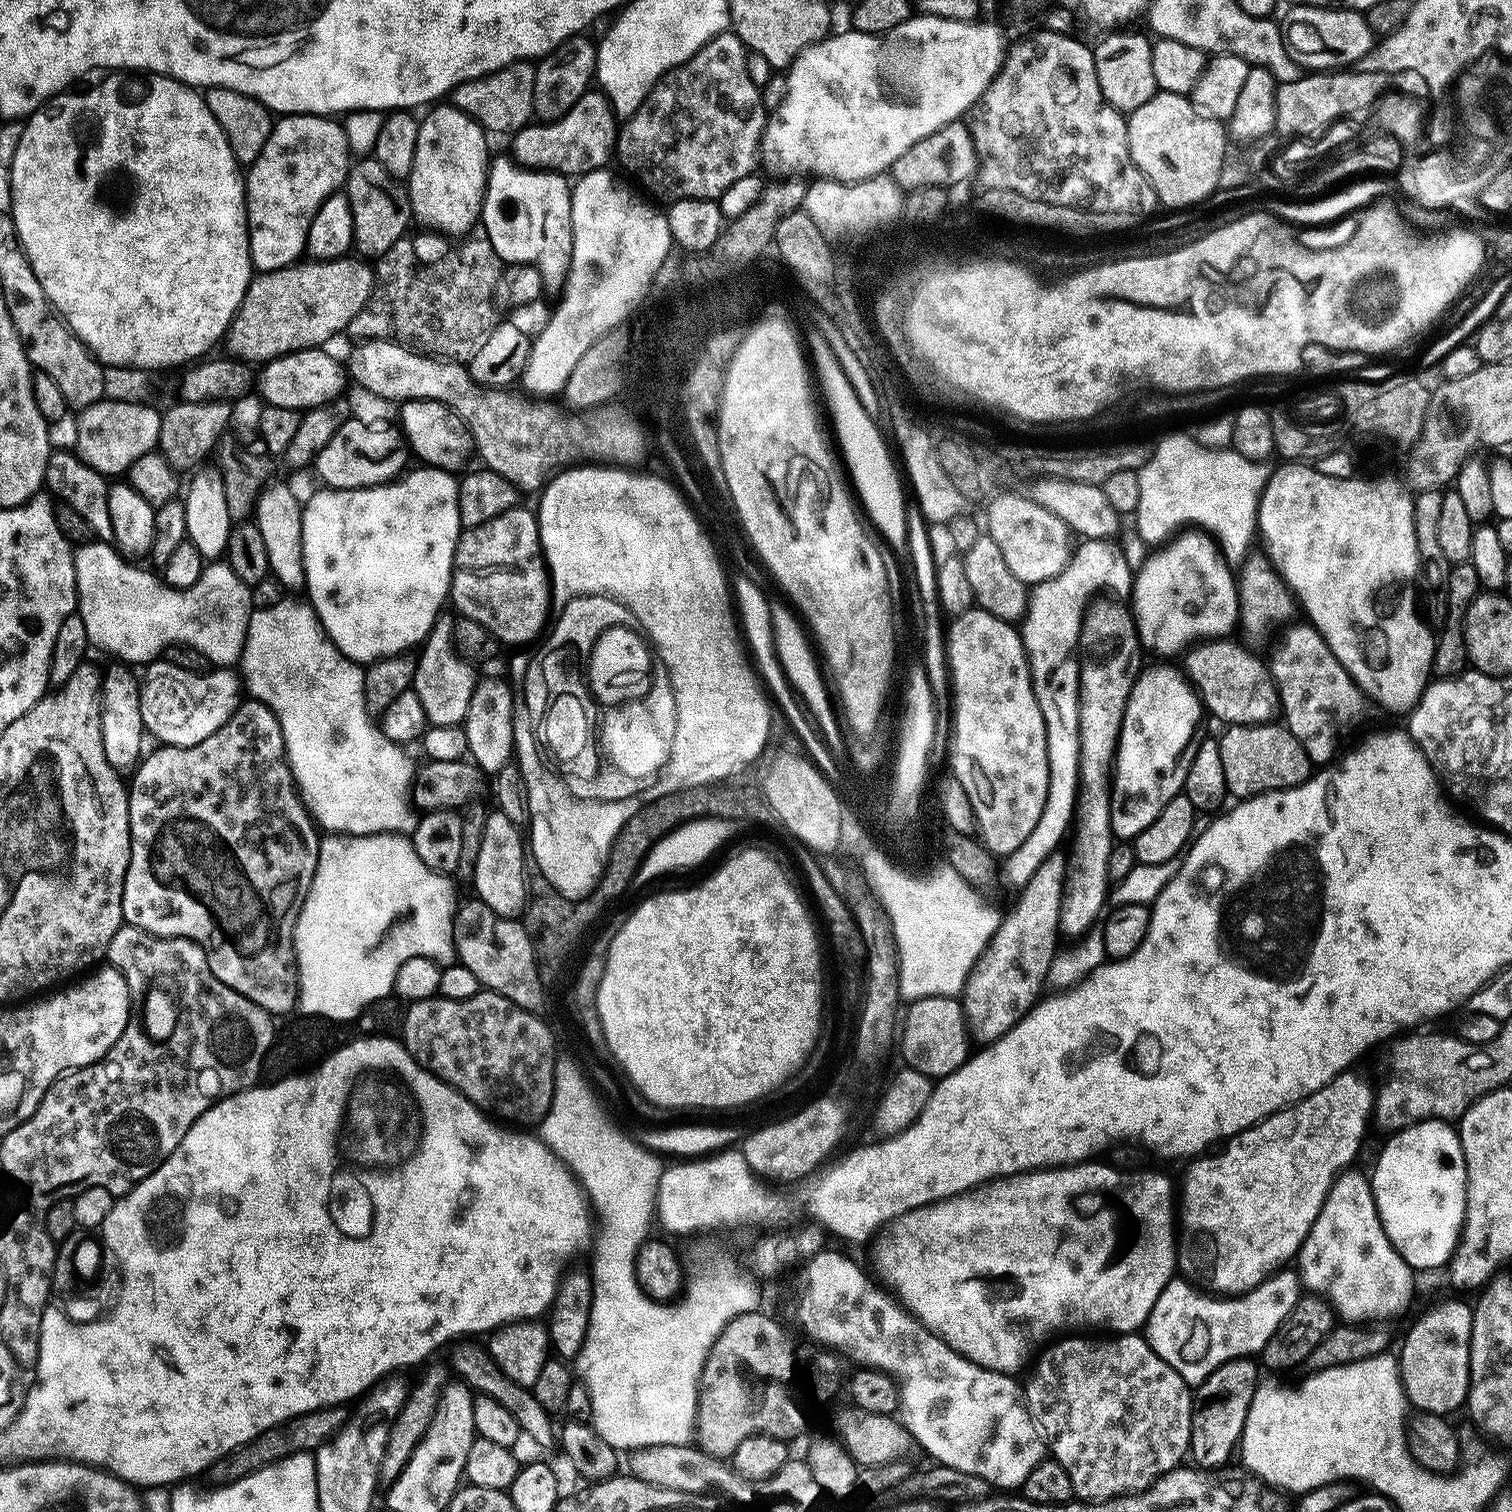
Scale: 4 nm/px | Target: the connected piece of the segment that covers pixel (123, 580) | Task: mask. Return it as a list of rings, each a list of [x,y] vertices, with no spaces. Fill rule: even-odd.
[[[108,542],[79,545],[75,549],[74,559],[78,615],[82,622],[86,622],[89,645],[96,647],[97,644],[98,647],[129,660],[124,661],[129,665],[140,664],[139,666],[155,661],[165,650],[178,644],[188,644],[191,648],[204,652],[208,661],[216,666],[232,666],[235,660],[237,663],[241,659],[244,639],[248,637],[248,617],[253,611],[252,594],[249,585],[244,584],[238,574],[234,574],[227,562],[209,563],[194,586],[172,588],[159,575],[151,576],[150,573],[135,568],[132,565],[135,563],[125,559]]]

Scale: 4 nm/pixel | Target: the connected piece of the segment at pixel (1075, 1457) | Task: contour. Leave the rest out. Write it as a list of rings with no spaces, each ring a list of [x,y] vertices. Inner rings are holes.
[[[1076,1334],[1071,1338],[1064,1338],[1061,1344],[1052,1342],[1039,1353],[1035,1361],[1036,1369],[1032,1372],[1032,1377],[1028,1380],[1028,1385],[1023,1385],[1022,1391],[1028,1406],[1028,1413],[1036,1421],[1041,1433],[1046,1437],[1047,1447],[1051,1455],[1070,1474],[1072,1483],[1072,1494],[1080,1502],[1099,1502],[1112,1499],[1115,1496],[1127,1495],[1136,1491],[1143,1491],[1148,1485],[1155,1482],[1160,1476],[1172,1471],[1173,1468],[1181,1467],[1180,1460],[1189,1455],[1192,1442],[1192,1406],[1194,1403],[1194,1392],[1190,1385],[1184,1381],[1182,1374],[1174,1370],[1158,1354],[1154,1354],[1152,1347],[1140,1334],[1112,1334],[1108,1340],[1083,1340],[1083,1335]]]

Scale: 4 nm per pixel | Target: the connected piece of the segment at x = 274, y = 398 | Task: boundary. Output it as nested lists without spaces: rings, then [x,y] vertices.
[[[323,347],[304,348],[300,352],[291,352],[285,356],[278,357],[277,360],[269,360],[263,365],[262,371],[258,376],[258,390],[264,394],[264,400],[274,406],[286,406],[287,408],[299,408],[307,410],[309,408],[318,408],[321,404],[331,404],[333,400],[341,395],[340,392],[344,388],[344,372],[346,376],[346,368],[343,368],[330,353],[324,352]]]

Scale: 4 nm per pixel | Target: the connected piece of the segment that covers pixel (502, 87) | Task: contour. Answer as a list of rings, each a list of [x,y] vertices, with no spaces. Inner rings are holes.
[[[521,58],[489,73],[488,76],[480,76],[477,80],[467,80],[466,83],[459,84],[457,88],[452,89],[450,100],[455,107],[461,108],[471,120],[475,120],[489,133],[515,134],[533,119],[535,77],[536,64]]]

